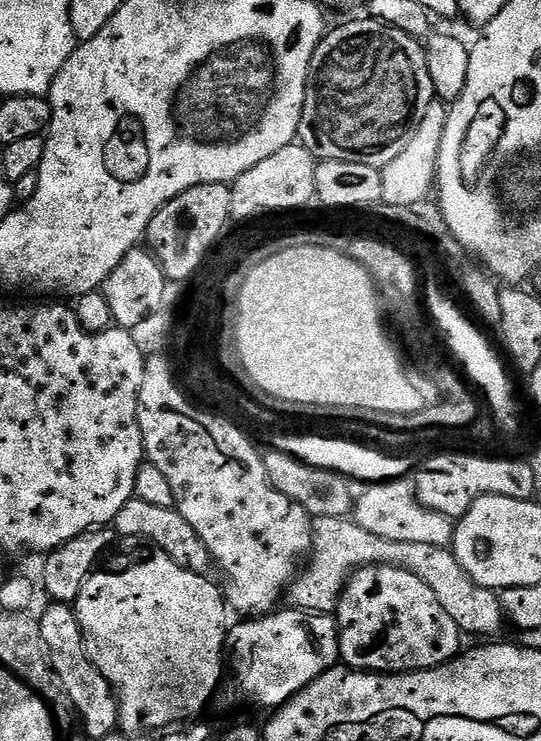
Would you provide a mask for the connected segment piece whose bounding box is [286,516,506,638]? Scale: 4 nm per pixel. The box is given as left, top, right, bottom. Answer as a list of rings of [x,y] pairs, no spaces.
[[[318,516],[313,519],[310,555],[302,571],[289,584],[286,600],[292,603],[289,605],[293,609],[302,612],[335,613],[336,603],[344,593],[348,577],[359,568],[367,568],[369,564],[389,564],[414,574],[414,578],[422,578],[422,582],[426,582],[426,586],[434,590],[434,598],[442,602],[442,610],[446,610],[446,614],[454,618],[461,633],[496,638],[504,624],[506,625],[504,611],[500,609],[499,595],[493,589],[481,588],[473,582],[466,570],[462,570],[451,547],[429,546],[422,542],[390,542],[386,538],[378,538],[378,534],[370,534],[370,530],[362,530],[355,519],[342,516]]]

